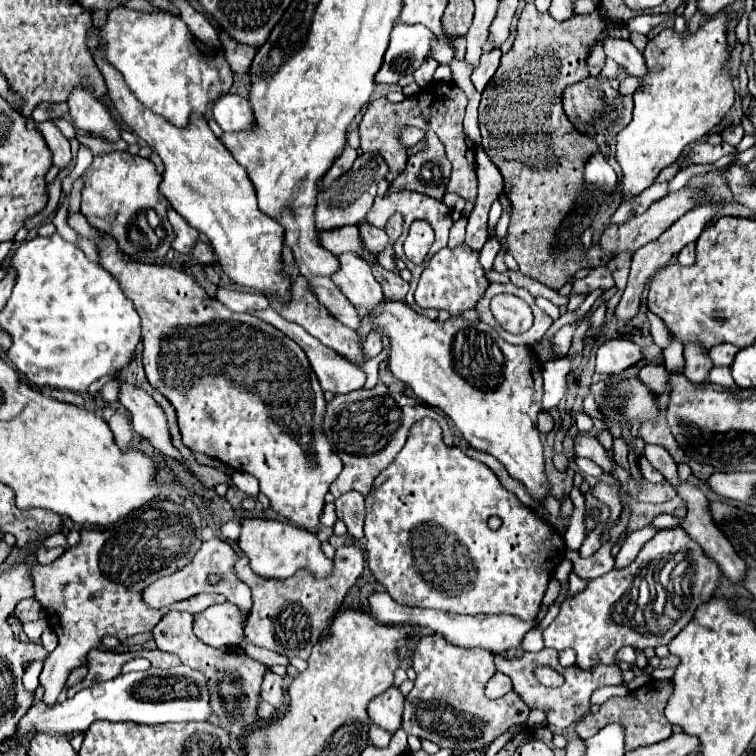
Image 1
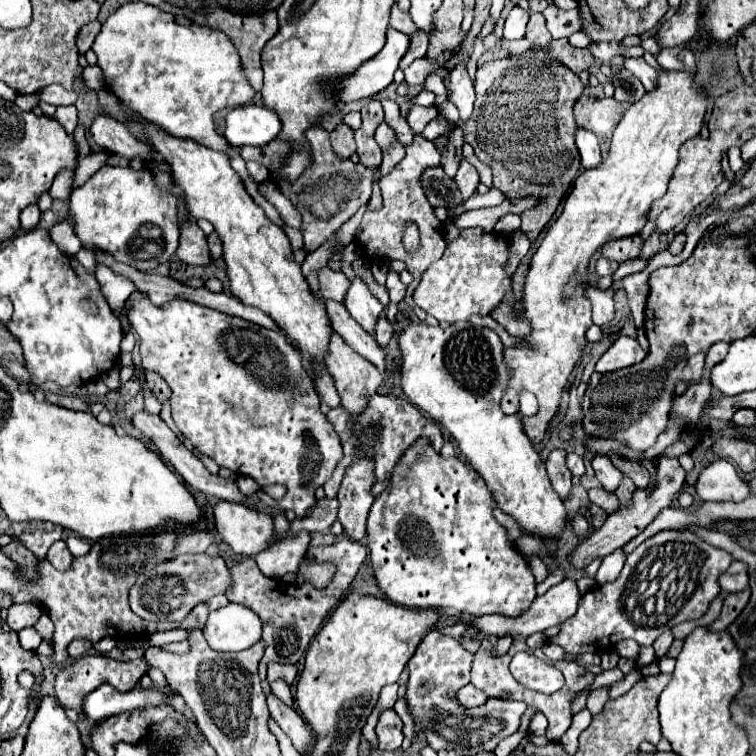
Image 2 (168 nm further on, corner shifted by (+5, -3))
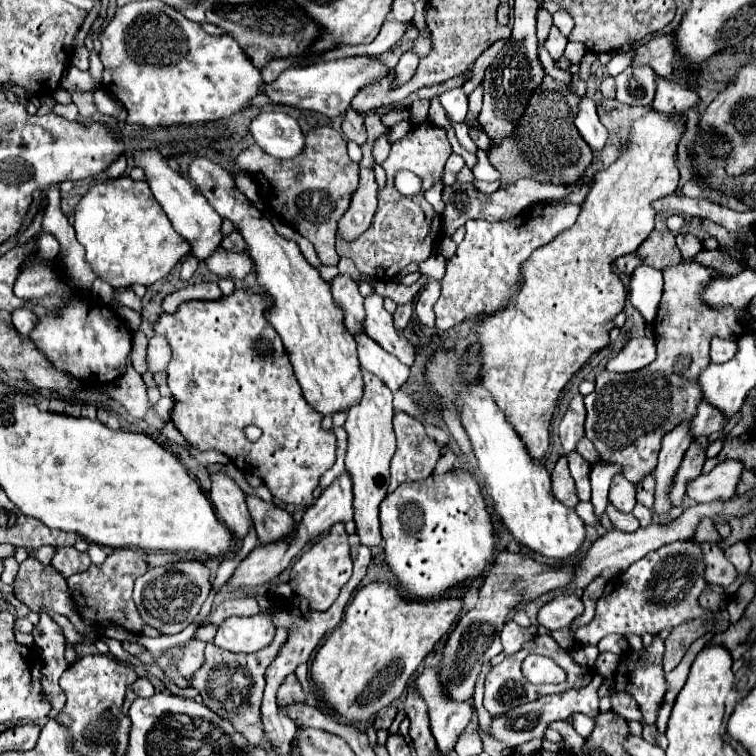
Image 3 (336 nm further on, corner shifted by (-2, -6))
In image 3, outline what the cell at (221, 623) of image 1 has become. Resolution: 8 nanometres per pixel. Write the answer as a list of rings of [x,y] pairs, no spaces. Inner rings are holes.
[[[251,615],[251,617],[227,617],[215,635],[215,645],[233,653],[255,653],[267,643],[271,643],[275,627],[269,615]]]

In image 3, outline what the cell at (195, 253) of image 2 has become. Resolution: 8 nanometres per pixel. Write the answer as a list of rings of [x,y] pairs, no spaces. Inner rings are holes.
[[[217,247],[209,259],[205,259],[205,265],[211,273],[227,279],[243,279],[251,273],[251,259],[247,259],[247,253],[231,253],[223,247]]]

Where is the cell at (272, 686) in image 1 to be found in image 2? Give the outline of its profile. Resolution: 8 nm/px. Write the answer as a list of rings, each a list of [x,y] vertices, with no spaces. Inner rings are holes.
[[[268,694],[268,708],[270,708],[270,716],[278,722],[278,726],[290,736],[294,748],[300,754],[308,754],[310,752],[310,740],[312,740],[312,730],[306,724],[306,720],[292,710],[290,706],[286,706],[284,702],[280,702],[274,694]]]

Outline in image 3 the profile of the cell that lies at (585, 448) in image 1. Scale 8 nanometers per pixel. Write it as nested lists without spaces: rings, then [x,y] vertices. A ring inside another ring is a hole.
[[[615,475],[609,487],[609,501],[623,513],[631,513],[631,509],[635,507],[635,485],[627,479],[623,479],[623,475]]]

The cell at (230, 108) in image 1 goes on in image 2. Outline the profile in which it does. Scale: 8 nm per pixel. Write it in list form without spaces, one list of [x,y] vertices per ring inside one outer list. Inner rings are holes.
[[[240,106],[228,112],[224,136],[232,146],[264,146],[278,138],[282,130],[280,118],[266,106]]]

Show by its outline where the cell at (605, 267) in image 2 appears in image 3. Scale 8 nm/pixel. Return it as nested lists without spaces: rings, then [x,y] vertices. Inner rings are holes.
[[[629,253],[629,255],[621,255],[617,261],[615,261],[615,267],[625,273],[625,275],[631,275],[631,271],[641,265],[641,261],[635,257],[635,253]]]

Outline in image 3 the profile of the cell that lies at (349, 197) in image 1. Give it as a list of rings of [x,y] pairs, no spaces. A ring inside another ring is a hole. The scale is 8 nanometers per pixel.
[[[313,127],[305,133],[305,149],[293,159],[275,159],[257,145],[243,149],[235,163],[259,183],[259,195],[273,213],[281,217],[299,235],[309,239],[323,265],[337,265],[339,257],[331,251],[335,245],[337,221],[351,205],[351,197],[359,187],[359,165],[347,155],[347,143],[341,133],[331,127]]]

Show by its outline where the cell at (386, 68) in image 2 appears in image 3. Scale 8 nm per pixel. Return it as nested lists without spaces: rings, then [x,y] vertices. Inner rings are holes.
[[[353,55],[353,57],[343,57],[343,59],[335,59],[335,61],[309,65],[303,69],[285,71],[285,75],[281,75],[275,83],[267,83],[263,87],[263,93],[269,95],[269,99],[273,103],[285,103],[291,107],[315,111],[325,117],[337,117],[349,109],[353,97],[361,89],[365,89],[371,83],[381,81],[387,75],[389,75],[389,67],[385,67],[379,57]]]

